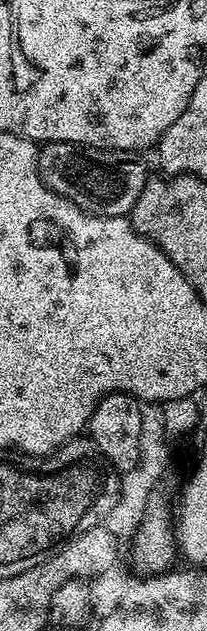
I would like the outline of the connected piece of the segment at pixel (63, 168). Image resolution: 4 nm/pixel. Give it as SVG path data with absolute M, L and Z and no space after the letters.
M41 143L37 156L37 172L56 195L62 195L82 211L107 215L128 216L139 193L145 188L147 172L141 164L141 155L135 151L111 151L100 147L87 147L80 143Z

